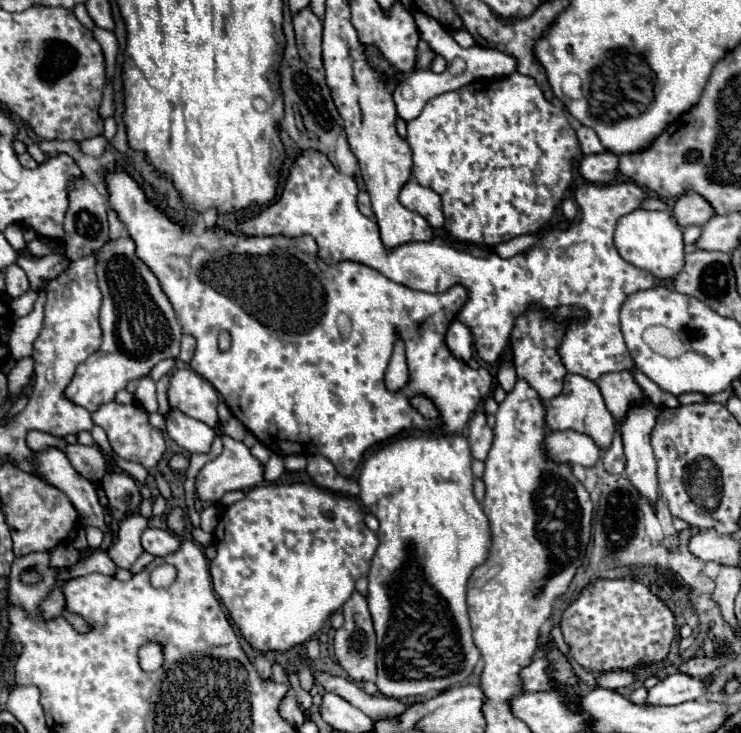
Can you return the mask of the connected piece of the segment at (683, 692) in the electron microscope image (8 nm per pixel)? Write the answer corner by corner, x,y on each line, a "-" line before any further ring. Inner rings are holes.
672,674
660,680
654,688
648,690
646,704
654,706
674,706
690,700
698,700
706,692
704,678
692,678
688,674

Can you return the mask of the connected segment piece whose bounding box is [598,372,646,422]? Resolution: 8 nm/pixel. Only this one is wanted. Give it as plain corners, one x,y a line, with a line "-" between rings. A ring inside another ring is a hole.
608,372
600,378
598,388
606,400
608,410
614,414
618,422
624,418
630,404
646,398
630,372

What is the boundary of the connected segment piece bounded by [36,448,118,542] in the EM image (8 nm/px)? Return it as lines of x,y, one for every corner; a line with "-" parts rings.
50,448
44,452
36,452
36,464
44,480
58,490
62,490
74,504
80,516
82,526
96,526
102,528
104,532
112,534
112,542
118,540
118,536
108,528
104,520
104,508
100,506
98,494
92,486
90,480
80,476
68,462
62,450

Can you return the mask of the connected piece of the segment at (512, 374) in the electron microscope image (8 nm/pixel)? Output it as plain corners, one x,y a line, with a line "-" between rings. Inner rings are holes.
504,360
500,366
498,366
498,374
496,374
496,380
498,380
498,384
506,390
506,392
510,392
512,390
512,386
516,384
516,370
514,370
514,366
512,366
512,360

